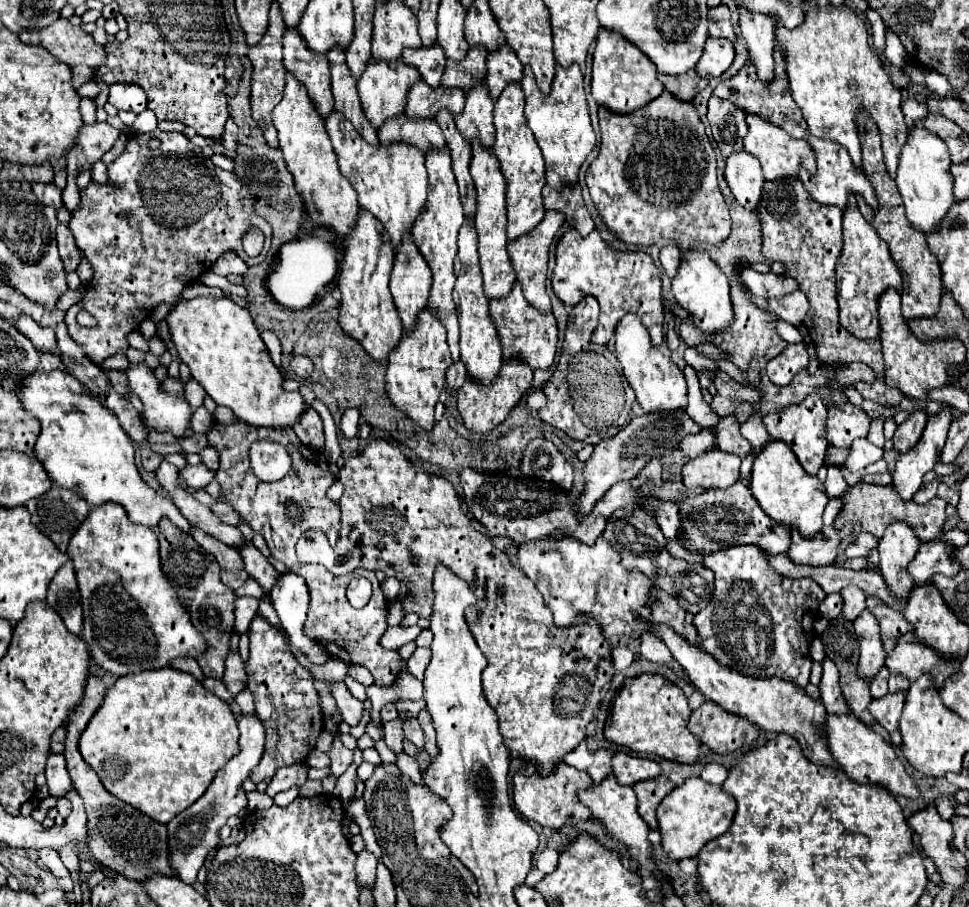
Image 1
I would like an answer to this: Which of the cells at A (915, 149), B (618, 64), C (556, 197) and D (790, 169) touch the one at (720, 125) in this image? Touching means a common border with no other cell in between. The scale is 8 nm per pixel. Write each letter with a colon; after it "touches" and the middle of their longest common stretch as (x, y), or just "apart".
A: apart
B: apart
C: apart
D: touches (746, 130)

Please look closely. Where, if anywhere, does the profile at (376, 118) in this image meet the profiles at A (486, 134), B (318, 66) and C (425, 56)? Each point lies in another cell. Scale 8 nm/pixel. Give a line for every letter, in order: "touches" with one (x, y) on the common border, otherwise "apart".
A: apart
B: apart
C: touches (411, 65)

